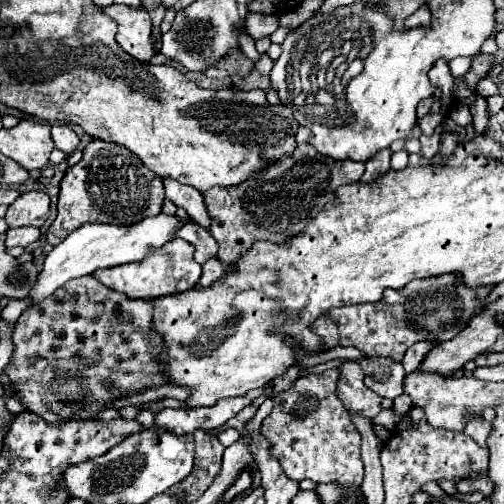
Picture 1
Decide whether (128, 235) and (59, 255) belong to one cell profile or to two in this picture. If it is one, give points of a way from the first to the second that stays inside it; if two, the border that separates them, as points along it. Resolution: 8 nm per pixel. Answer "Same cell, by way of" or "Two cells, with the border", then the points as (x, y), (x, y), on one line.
Same cell, by way of (114, 243), (60, 254)

